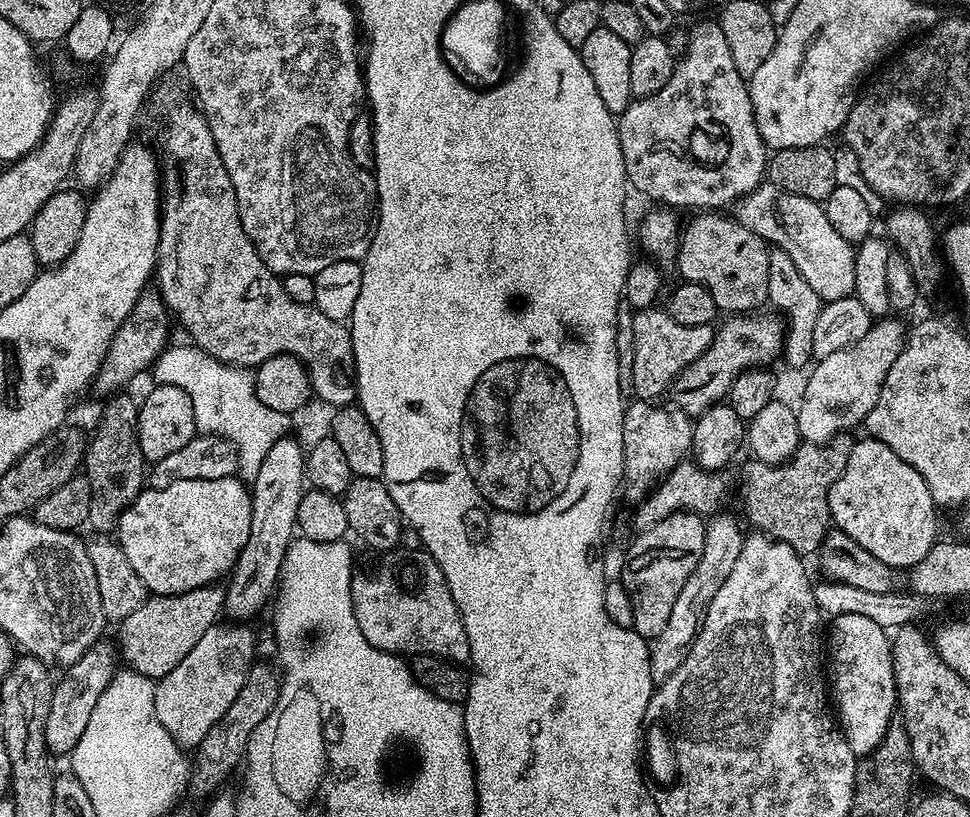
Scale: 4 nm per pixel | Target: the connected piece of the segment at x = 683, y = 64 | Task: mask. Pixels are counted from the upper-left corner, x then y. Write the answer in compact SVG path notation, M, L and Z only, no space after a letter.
M715 19L704 20L688 33L686 54L676 60L670 82L658 94L633 99L625 112L619 113L618 131L622 162L627 183L660 206L672 210L724 210L754 191L765 179L769 149L756 125L752 99L745 77L734 66L730 42Z

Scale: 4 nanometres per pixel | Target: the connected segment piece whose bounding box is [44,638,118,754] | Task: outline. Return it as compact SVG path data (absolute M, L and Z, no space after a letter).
M101 638L78 658L78 662L67 665L63 669L64 677L55 681L50 698L50 714L46 714L46 742L49 753L64 752L71 754L74 746L78 746L78 738L82 738L90 714L94 714L94 706L98 706L98 698L102 698L102 690L118 671L118 648L108 638Z

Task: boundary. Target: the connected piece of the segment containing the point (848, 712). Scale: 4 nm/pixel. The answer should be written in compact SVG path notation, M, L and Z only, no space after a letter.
M842 614L831 617L830 623L832 633L826 636L826 660L830 665L834 712L852 753L857 758L869 756L882 742L898 712L892 653L886 650L886 640L872 636L874 627L865 615Z

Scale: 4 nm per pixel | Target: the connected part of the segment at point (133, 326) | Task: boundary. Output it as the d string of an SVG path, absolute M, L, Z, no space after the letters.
M159 291L141 292L134 310L130 310L130 314L124 319L122 326L110 342L108 352L104 355L104 361L100 367L100 373L96 375L94 388L104 392L103 394L116 394L123 389L120 387L127 380L134 379L139 372L147 373L161 352L169 347L168 320L170 324L170 313Z

